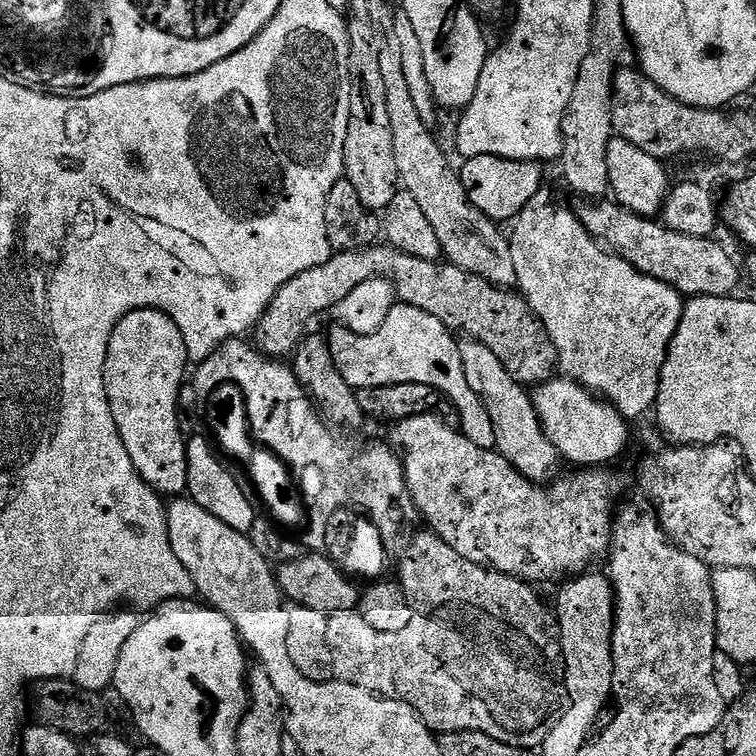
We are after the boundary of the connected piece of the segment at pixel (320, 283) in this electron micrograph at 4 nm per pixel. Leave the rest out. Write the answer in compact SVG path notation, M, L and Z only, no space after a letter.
M391 246L380 247L335 253L322 262L322 266L302 270L302 274L290 278L290 282L286 282L286 286L274 294L268 309L256 324L255 347L273 358L291 357L306 335L303 324L307 320L331 308L333 311L342 298L362 286L362 282L390 280L396 288L399 303L426 310L426 314L438 318L438 322L445 324L453 333L482 342L482 346L494 350L498 362L502 362L508 373L521 384L539 386L557 375L554 342L550 342L550 334L546 334L542 322L519 291L499 288L497 284L486 282L486 278L478 278L478 274L470 274L447 262L414 258Z

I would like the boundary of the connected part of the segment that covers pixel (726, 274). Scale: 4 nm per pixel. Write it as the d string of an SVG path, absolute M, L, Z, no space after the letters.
M608 198L581 204L584 205L578 208L578 215L593 240L607 246L642 274L658 278L658 282L666 282L666 286L678 290L685 297L731 297L740 280L742 284L741 265L732 261L731 254L716 238L678 234L667 228L664 223L634 214Z

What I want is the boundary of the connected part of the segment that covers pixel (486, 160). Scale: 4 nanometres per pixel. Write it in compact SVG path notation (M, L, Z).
M470 156L463 163L464 165L459 165L458 175L462 186L466 190L466 198L478 210L482 210L482 214L486 214L491 220L497 222L515 221L520 211L530 202L530 198L534 198L534 194L538 194L546 184L544 172L540 169L543 167L534 160L507 160L497 156Z

